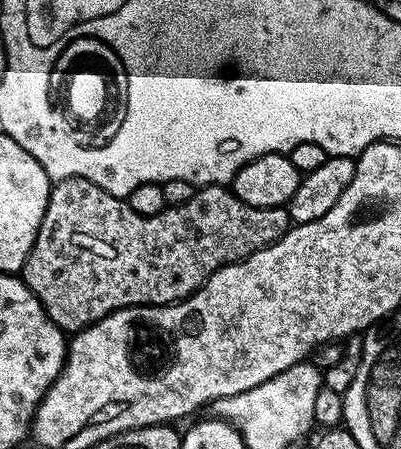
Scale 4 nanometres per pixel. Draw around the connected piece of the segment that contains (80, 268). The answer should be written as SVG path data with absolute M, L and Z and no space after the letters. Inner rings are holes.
M70 176L64 180L56 180L52 183L49 202L45 210L45 218L41 222L39 233L33 242L33 250L29 250L29 258L23 267L21 279L29 286L29 290L33 290L33 294L37 294L41 306L45 306L49 318L53 318L55 325L62 328L64 333L74 334L82 332L90 324L96 324L98 320L105 318L111 312L116 312L118 308L158 306L186 300L188 296L198 292L218 268L223 268L227 264L235 264L239 260L244 260L246 256L251 256L257 250L268 248L274 240L280 240L290 227L292 227L291 216L287 213L286 207L258 208L257 206L245 206L245 202L241 202L241 198L233 195L230 187L221 184L208 184L200 187L193 194L193 198L189 198L189 202L168 206L162 212L152 216L142 216L128 206L126 199L101 190L101 186L97 186L85 178Z

